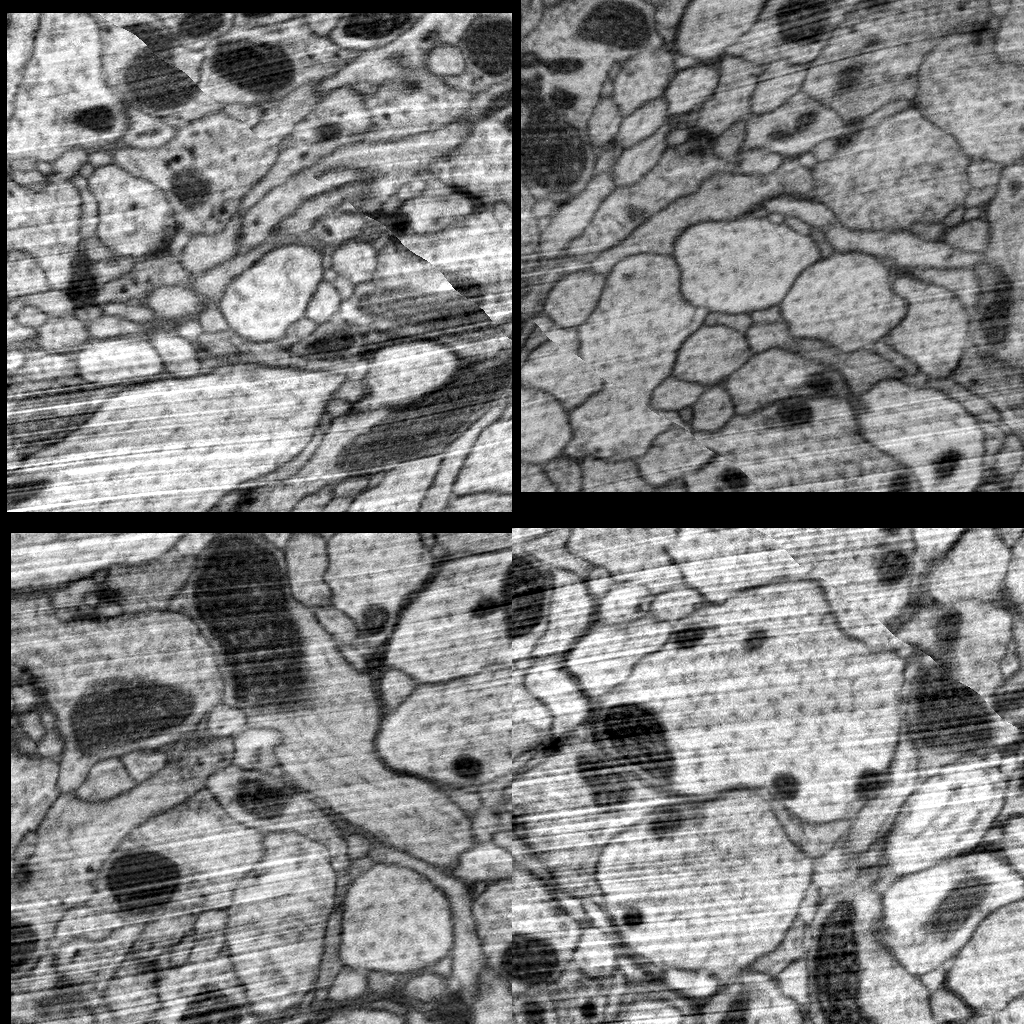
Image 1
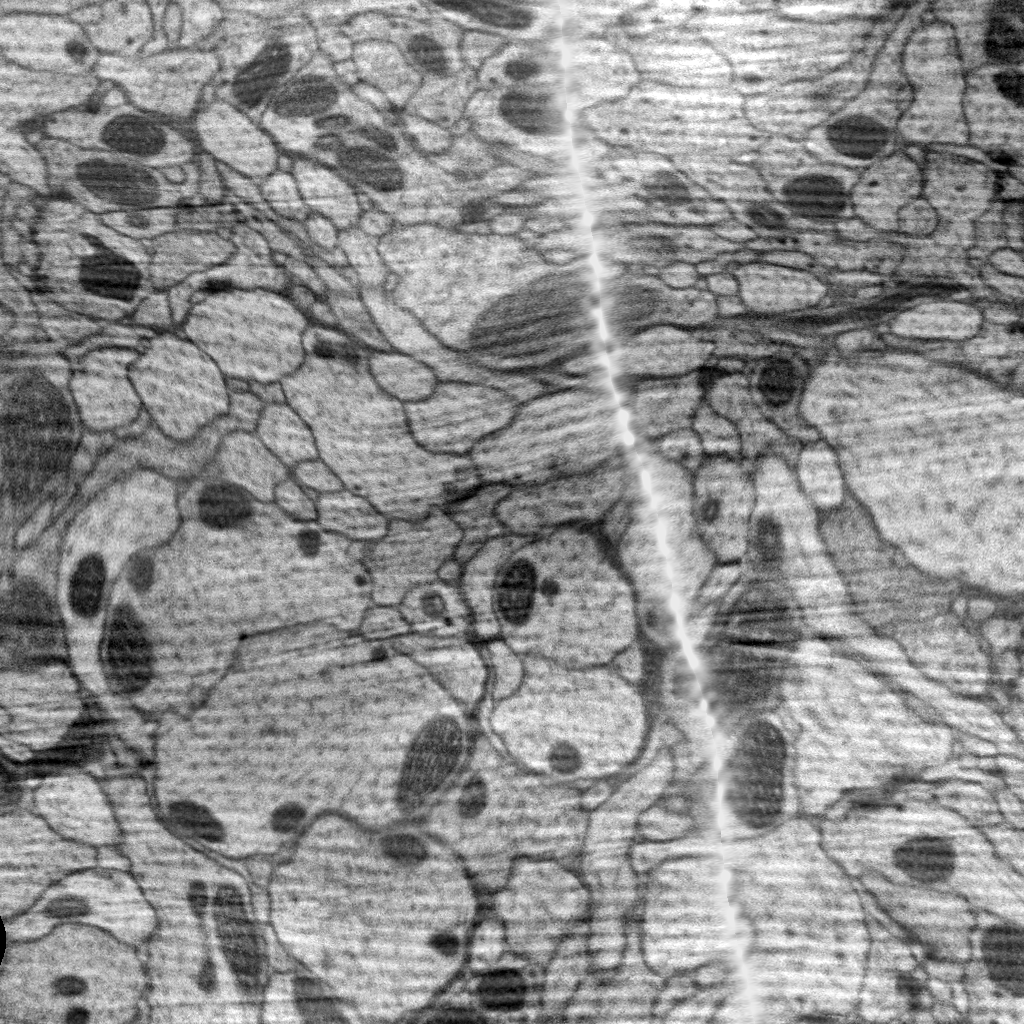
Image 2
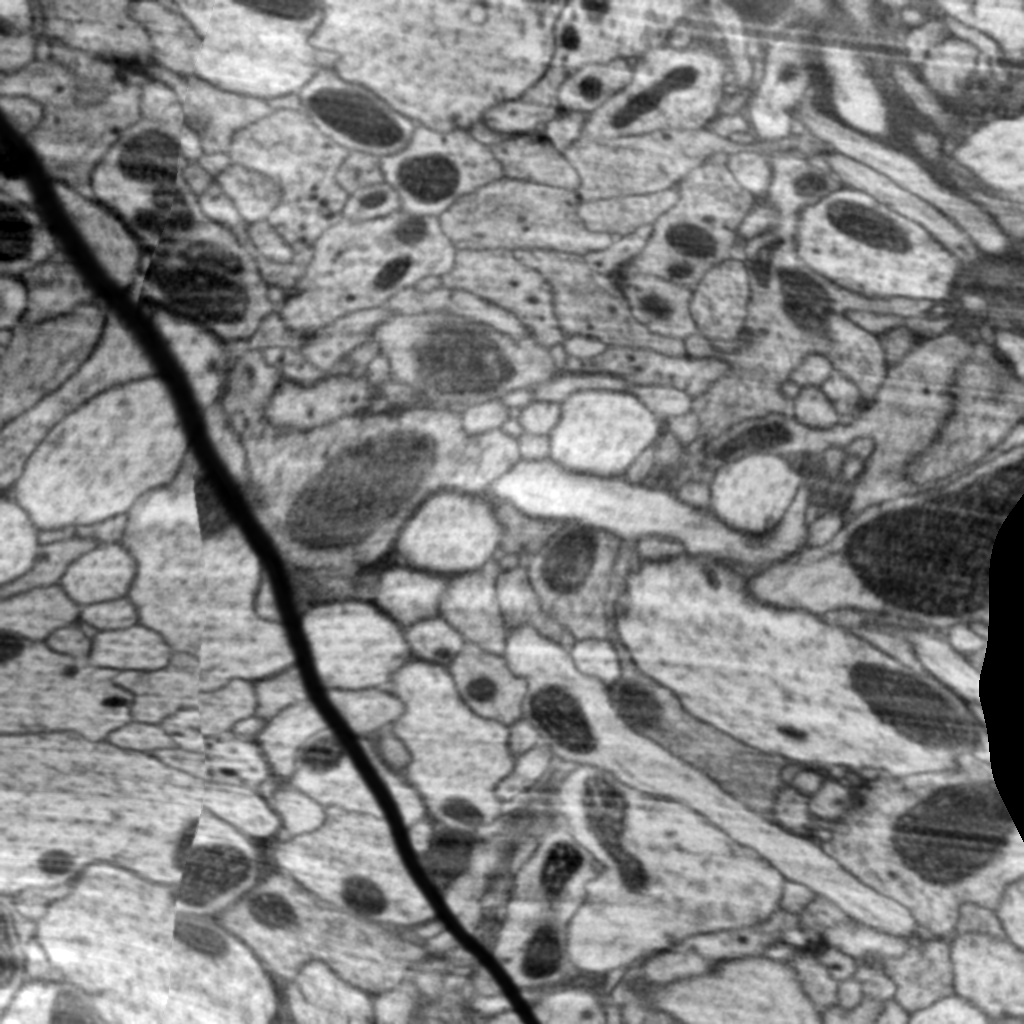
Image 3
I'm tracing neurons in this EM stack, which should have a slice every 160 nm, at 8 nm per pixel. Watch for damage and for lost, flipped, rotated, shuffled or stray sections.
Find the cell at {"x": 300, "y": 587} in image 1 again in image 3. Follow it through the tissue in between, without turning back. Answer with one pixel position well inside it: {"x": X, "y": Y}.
{"x": 496, "y": 697}

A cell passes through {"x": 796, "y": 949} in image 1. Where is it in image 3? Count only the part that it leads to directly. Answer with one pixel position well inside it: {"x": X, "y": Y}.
{"x": 37, "y": 967}

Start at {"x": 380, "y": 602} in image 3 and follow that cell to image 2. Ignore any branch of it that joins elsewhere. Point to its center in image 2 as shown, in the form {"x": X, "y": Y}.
{"x": 667, "y": 403}

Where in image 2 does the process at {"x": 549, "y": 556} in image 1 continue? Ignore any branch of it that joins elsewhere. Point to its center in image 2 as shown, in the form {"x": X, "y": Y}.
{"x": 473, "y": 513}

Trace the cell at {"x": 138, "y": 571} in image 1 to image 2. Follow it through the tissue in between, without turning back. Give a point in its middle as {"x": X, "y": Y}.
{"x": 881, "y": 587}

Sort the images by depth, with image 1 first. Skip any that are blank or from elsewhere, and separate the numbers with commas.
1, 2, 3

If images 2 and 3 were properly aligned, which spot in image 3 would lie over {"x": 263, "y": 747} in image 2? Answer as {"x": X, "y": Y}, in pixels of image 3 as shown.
{"x": 10, "y": 808}

